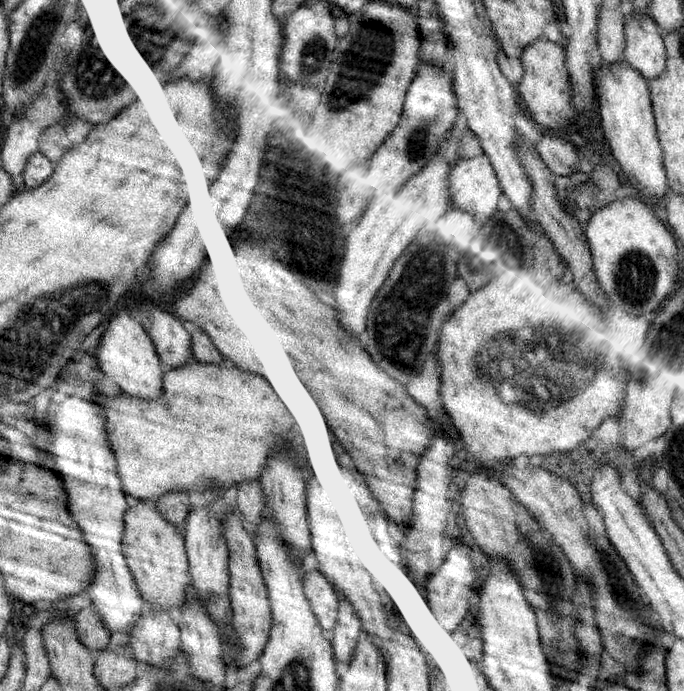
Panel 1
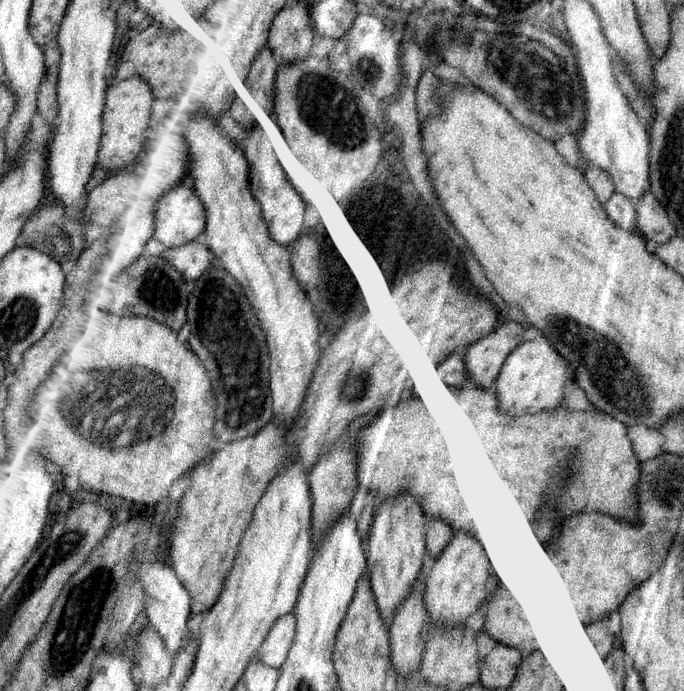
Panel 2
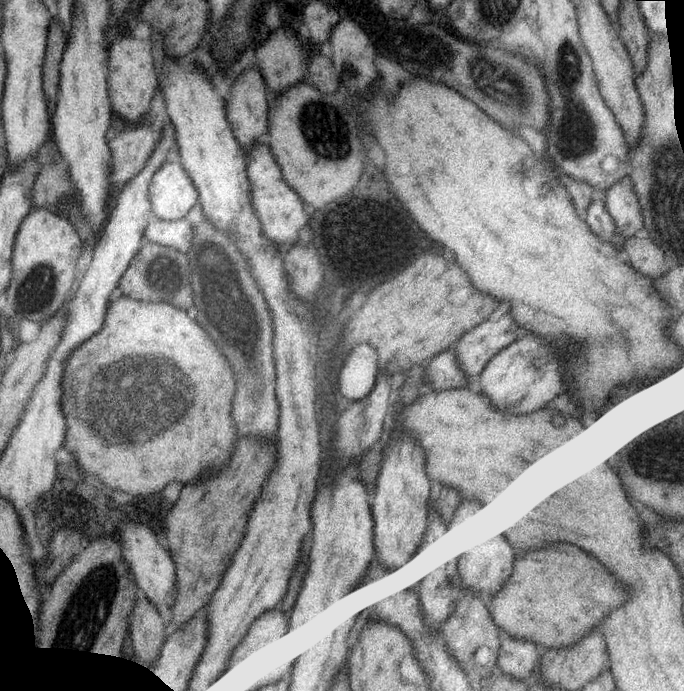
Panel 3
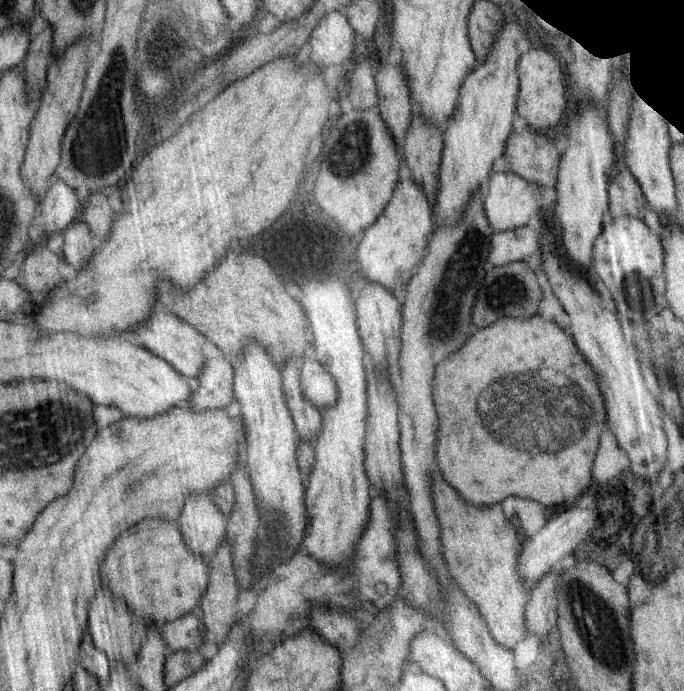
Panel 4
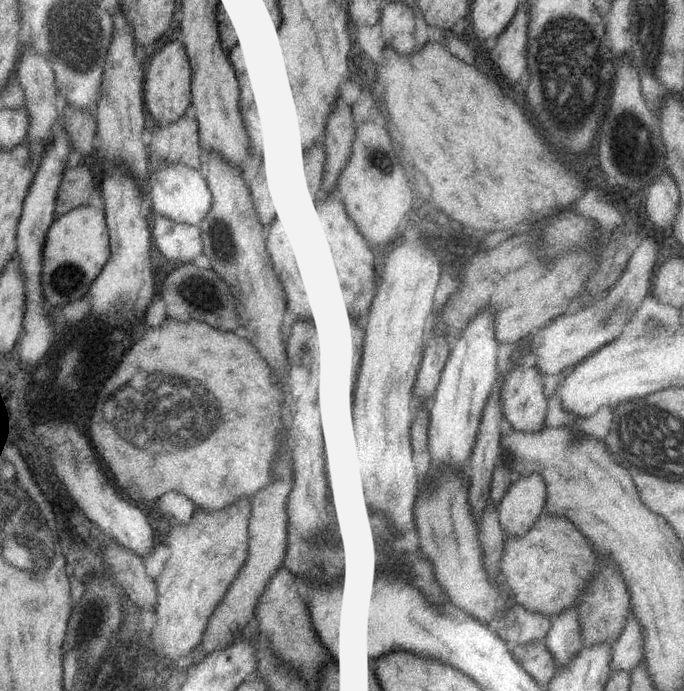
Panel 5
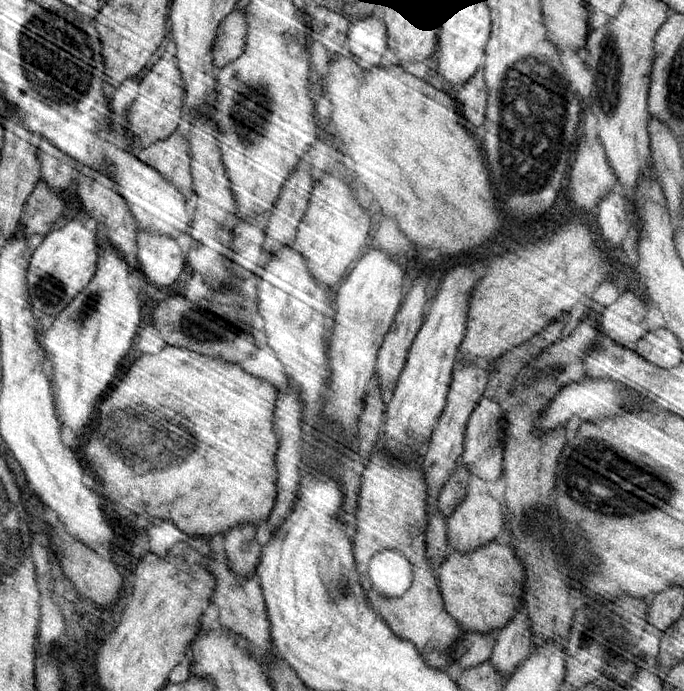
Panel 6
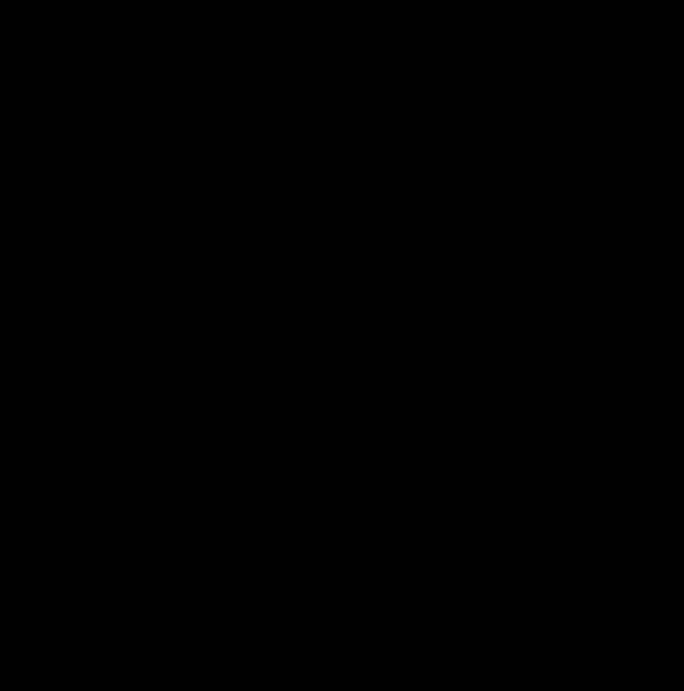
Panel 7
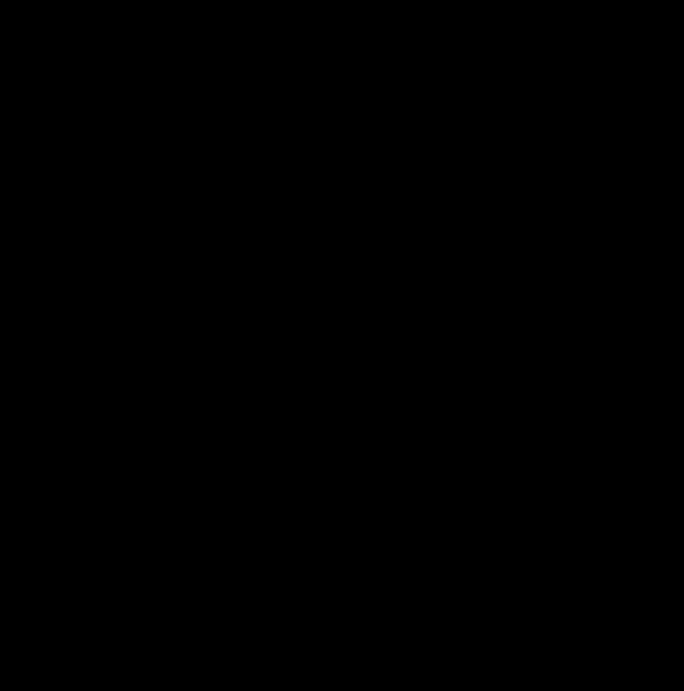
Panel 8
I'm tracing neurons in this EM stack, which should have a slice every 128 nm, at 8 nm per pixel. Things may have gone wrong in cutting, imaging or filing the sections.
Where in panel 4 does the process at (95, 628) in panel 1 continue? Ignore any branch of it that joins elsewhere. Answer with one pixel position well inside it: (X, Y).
(185, 635)

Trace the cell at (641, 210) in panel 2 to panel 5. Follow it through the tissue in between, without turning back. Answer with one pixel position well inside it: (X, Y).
(662, 197)

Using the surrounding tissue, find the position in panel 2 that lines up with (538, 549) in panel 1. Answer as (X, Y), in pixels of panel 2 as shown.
(93, 583)

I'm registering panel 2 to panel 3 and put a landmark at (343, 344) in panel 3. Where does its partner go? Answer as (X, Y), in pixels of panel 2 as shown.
(342, 359)

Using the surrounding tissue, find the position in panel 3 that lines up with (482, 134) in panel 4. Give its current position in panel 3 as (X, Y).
(192, 119)

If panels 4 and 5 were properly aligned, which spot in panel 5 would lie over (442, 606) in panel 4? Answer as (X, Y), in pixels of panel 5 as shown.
(248, 607)

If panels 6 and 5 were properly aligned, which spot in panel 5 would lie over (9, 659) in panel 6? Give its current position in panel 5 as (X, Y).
(39, 637)

